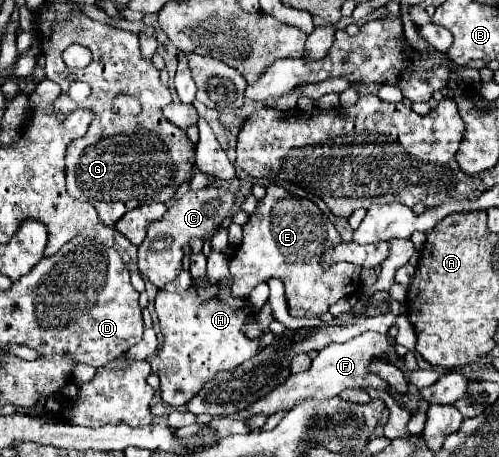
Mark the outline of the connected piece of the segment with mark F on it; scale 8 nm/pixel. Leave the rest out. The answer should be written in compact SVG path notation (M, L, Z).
M365 331L359 337L349 339L347 343L331 343L323 351L319 351L319 355L313 359L313 365L307 371L291 375L285 383L277 385L277 389L273 389L269 395L257 401L257 405L247 407L247 411L251 411L253 415L257 413L273 415L283 409L293 409L297 403L305 399L329 399L339 395L345 389L357 389L357 387L371 387L371 389L395 393L391 385L387 385L387 381L381 381L381 377L373 375L369 369L369 365L375 359L383 359L391 351L393 351L393 341L389 339L389 335L381 335L375 331Z

